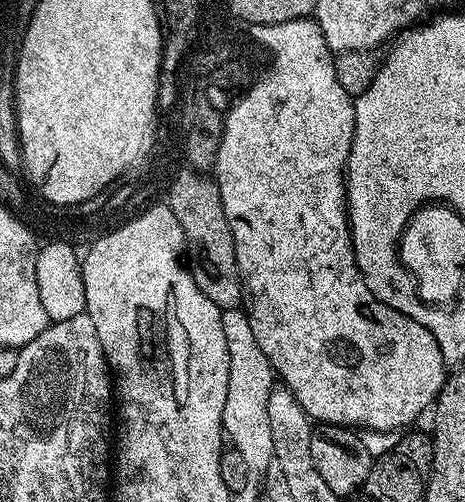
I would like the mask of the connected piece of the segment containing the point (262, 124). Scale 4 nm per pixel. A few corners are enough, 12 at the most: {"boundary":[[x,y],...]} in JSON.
{"boundary":[[321,27],[271,73],[215,179],[245,312],[312,422],[406,430],[449,366],[365,287],[355,102]]}

